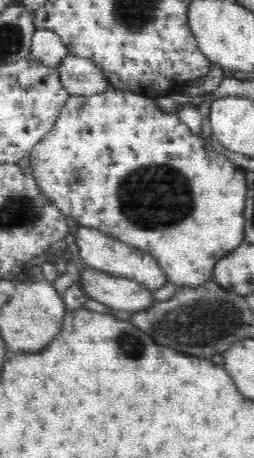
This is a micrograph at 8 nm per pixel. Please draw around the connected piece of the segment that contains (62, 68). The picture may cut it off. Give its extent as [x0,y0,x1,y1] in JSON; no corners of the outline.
[57,55,110,97]

